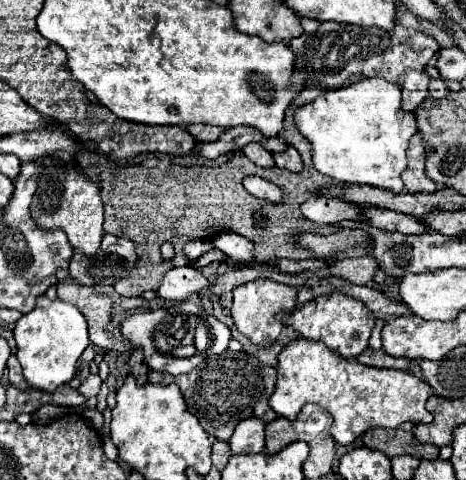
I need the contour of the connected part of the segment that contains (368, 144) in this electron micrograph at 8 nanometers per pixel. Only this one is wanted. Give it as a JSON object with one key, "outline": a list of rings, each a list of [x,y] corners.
{"outline":[[[363,78],[347,88],[329,90],[297,108],[295,124],[313,144],[313,166],[341,182],[367,184],[403,192],[401,172],[407,168],[407,146],[417,132],[415,116],[401,108],[401,86],[383,78]]]}

